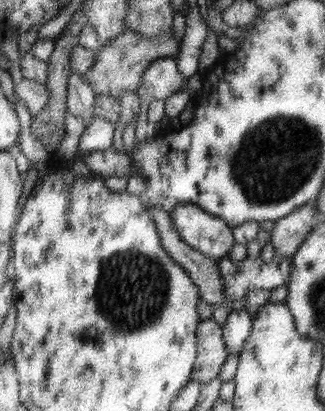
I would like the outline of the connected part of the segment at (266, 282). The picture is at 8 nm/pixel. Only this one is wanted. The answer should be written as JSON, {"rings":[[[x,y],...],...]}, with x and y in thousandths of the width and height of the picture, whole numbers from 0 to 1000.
{"rings":[[[846,616],[837,633],[831,637],[815,637],[794,623],[791,628],[778,630],[778,625],[763,625],[760,630],[748,633],[748,637],[735,642],[723,642],[711,628],[683,628],[677,633],[677,652],[680,667],[692,676],[692,720],[698,725],[711,725],[717,730],[748,730],[766,708],[778,708],[778,703],[815,703],[815,708],[846,708],[852,698],[871,698],[871,693],[883,696],[889,689],[889,679],[895,679],[895,664],[902,659],[902,637],[895,628],[883,623],[858,623],[858,618]]]}

